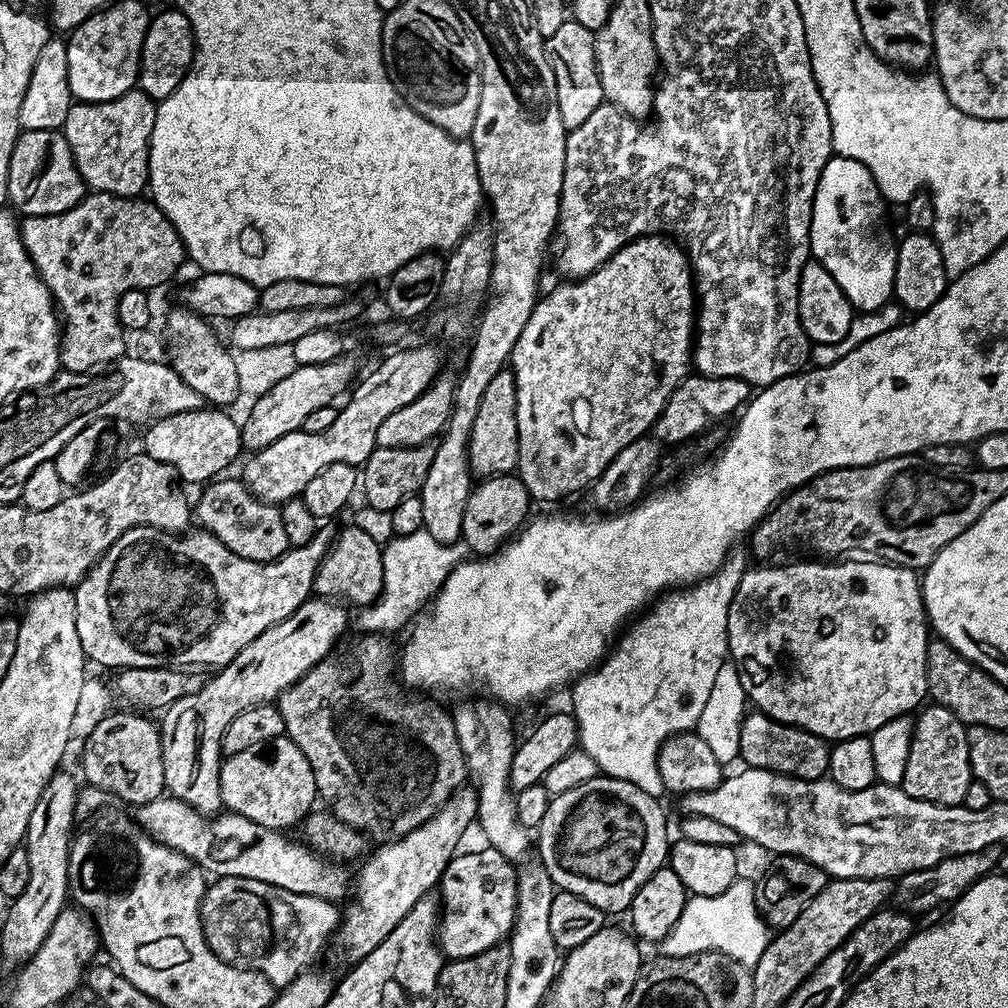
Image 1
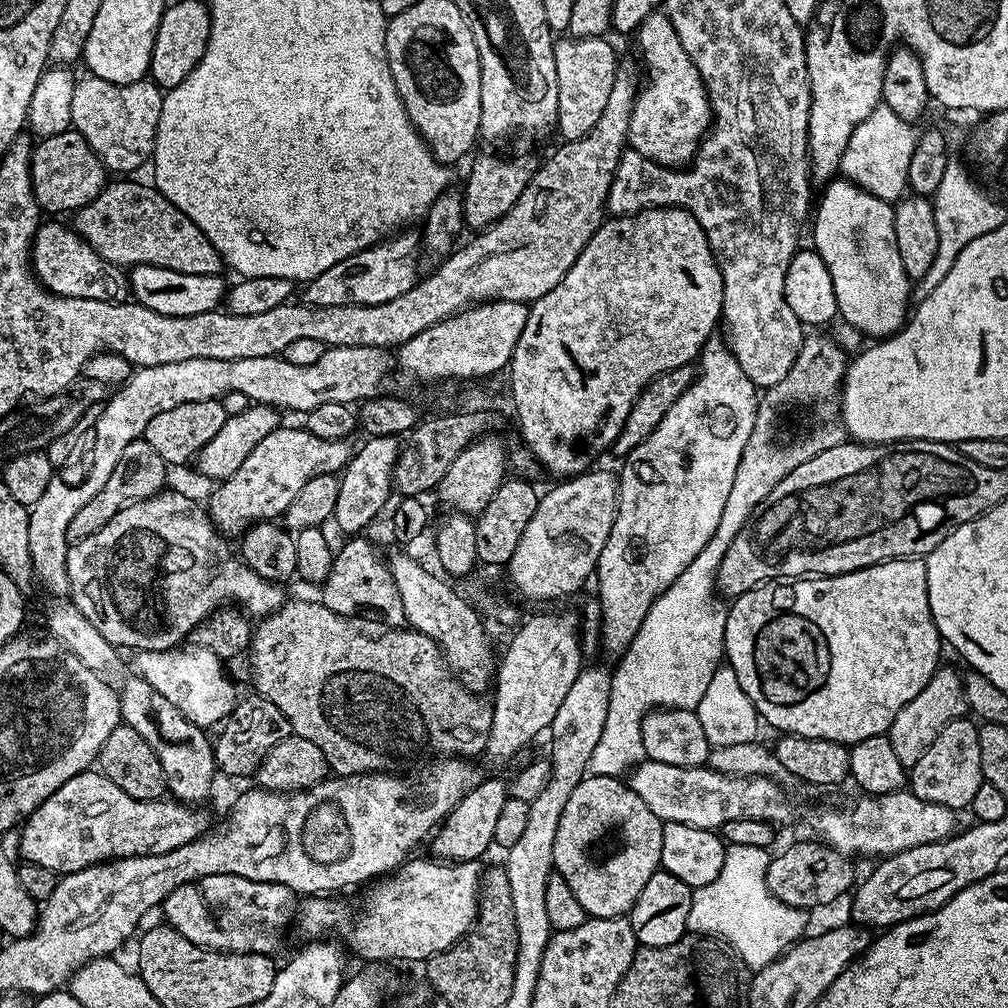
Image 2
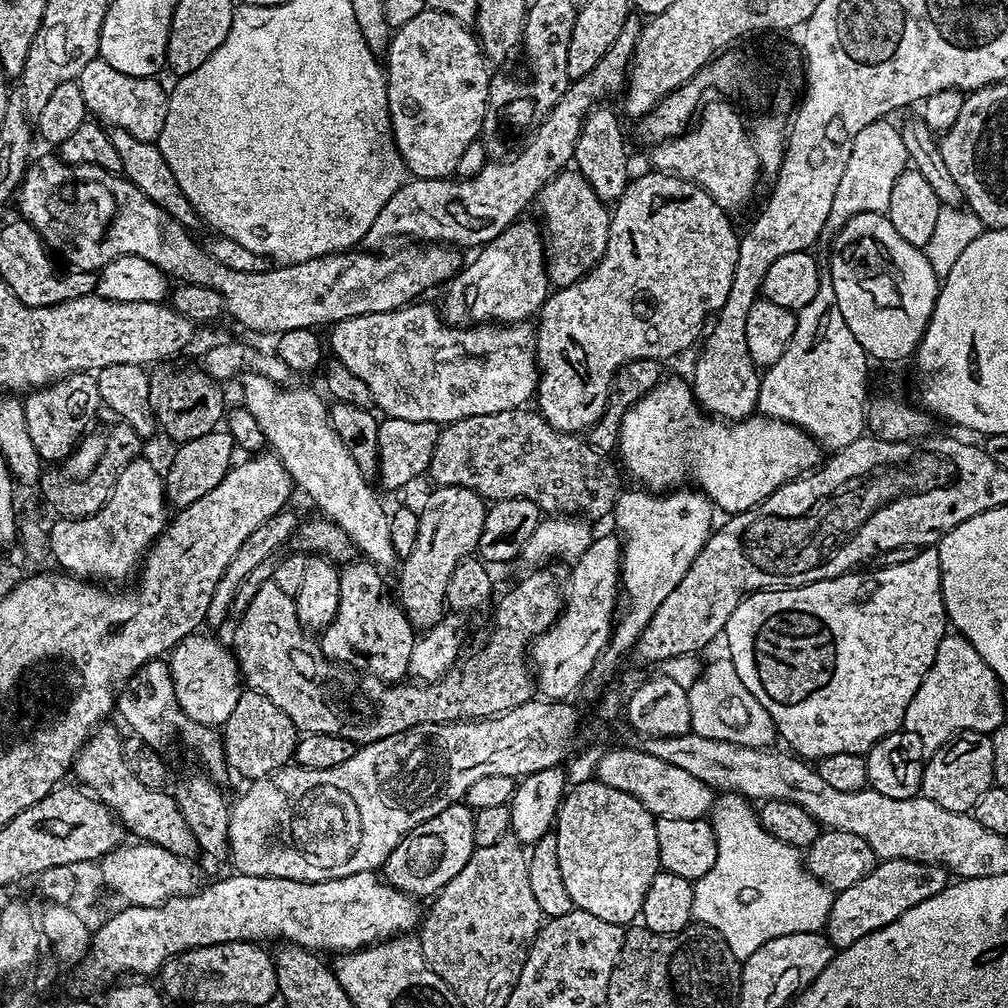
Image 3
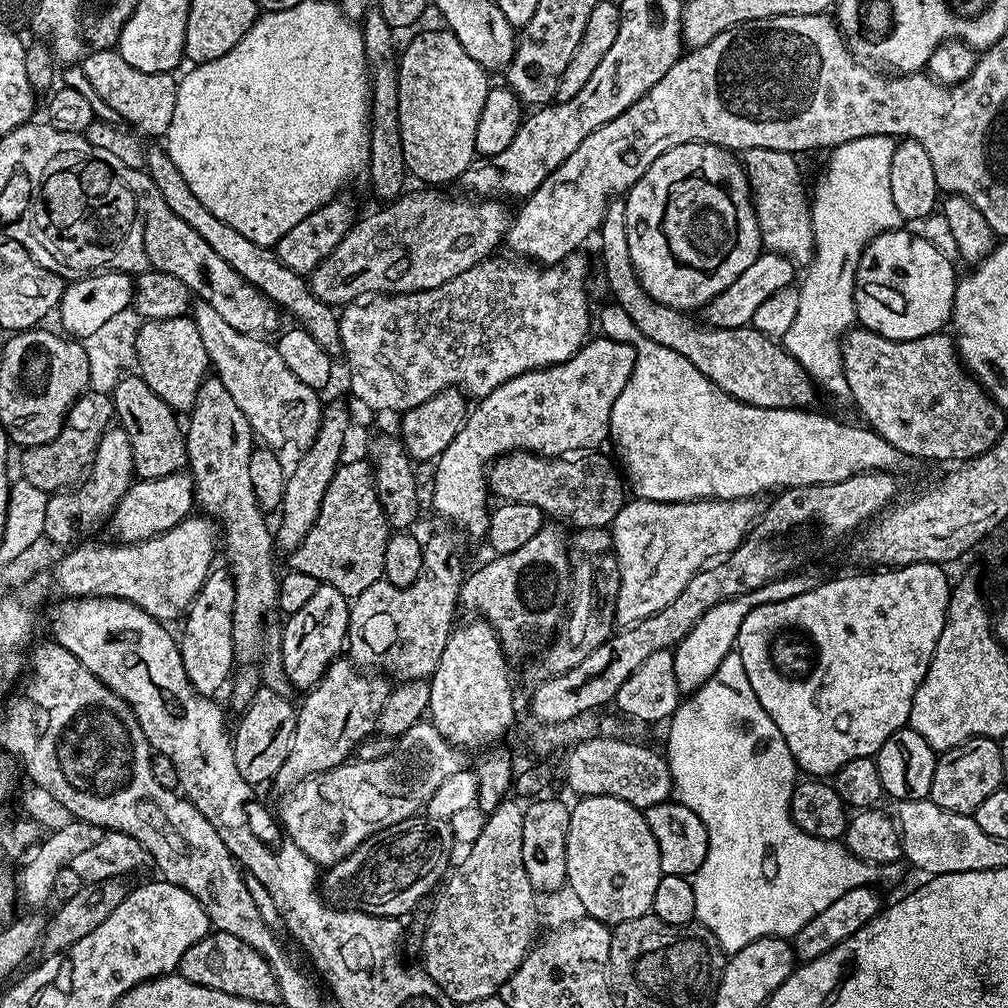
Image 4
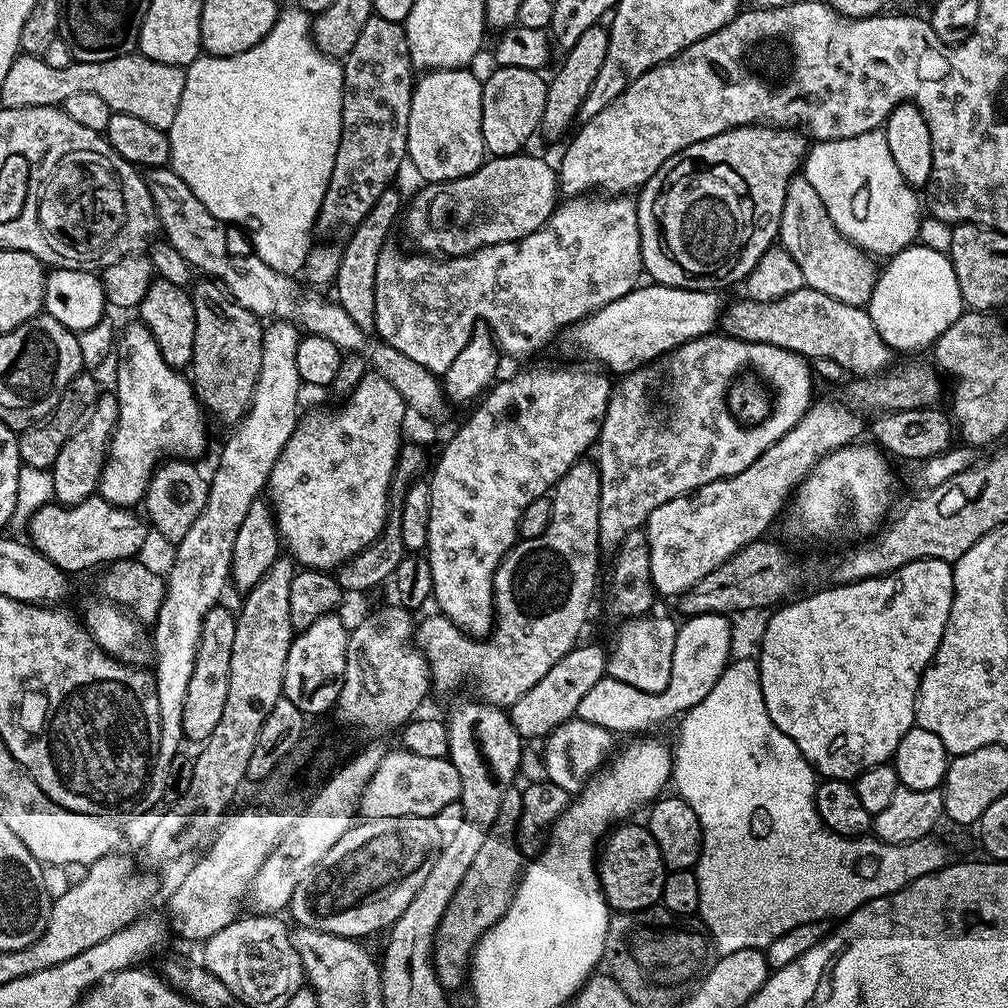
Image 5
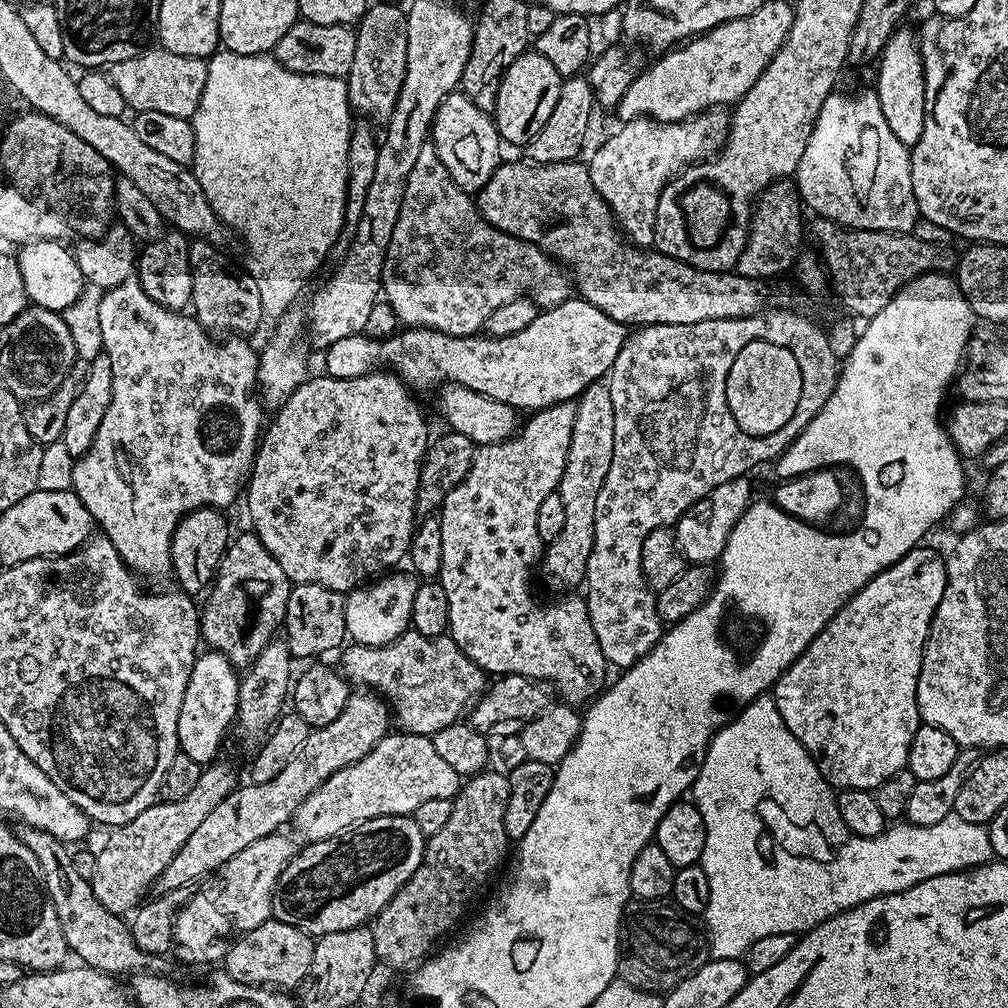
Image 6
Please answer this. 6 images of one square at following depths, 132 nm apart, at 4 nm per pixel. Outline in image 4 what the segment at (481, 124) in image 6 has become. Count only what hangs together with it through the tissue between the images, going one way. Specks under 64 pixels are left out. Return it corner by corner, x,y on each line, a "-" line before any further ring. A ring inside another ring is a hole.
447,30
441,32
424,32
421,36
416,36
408,45
403,46
398,56
399,72
398,78
398,114
400,115
401,124
401,140
402,150
405,151
405,166
407,171
417,176
420,180
425,180
428,186
444,186
440,184
448,184
451,180
459,181
463,177
464,172
471,168
477,159
476,150
476,131
478,130
478,118
482,114
482,106
486,102
486,94
490,87
489,73
485,72
482,66
478,66
478,62
474,62
474,58
470,58
470,54
466,54
466,50
462,50
462,42
458,42
458,38
454,38
454,34

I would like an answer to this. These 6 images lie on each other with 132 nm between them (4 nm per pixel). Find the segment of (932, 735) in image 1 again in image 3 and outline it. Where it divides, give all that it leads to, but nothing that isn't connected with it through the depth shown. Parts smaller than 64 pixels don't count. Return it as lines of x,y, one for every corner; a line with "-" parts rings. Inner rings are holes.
957,732
939,750
927,757
920,792
951,812
971,813
978,798
994,786
994,746
987,732

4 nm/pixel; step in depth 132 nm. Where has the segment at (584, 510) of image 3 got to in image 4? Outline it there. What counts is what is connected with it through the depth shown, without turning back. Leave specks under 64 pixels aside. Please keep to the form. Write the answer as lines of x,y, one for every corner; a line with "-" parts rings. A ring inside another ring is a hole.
506,452
497,456
487,473
491,493
501,501
538,506
556,522
569,520
573,529
608,528
626,503
626,480
608,456
580,454
575,458
538,456
535,452

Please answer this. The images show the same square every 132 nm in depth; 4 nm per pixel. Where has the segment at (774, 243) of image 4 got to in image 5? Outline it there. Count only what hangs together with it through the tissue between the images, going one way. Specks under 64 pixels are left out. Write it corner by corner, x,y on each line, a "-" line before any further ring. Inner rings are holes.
803,174
793,176
786,186
778,244
779,247
786,249
790,258
794,258
794,262
798,262
807,287
818,290
822,294
830,294
830,298
838,298
838,302
846,302
850,306
862,308
870,302
878,275
878,264
877,268
875,264
877,261
858,245
849,242
835,228
829,214
826,214
826,206
822,206
822,198
818,198
818,190
814,190
814,186
810,186
810,182

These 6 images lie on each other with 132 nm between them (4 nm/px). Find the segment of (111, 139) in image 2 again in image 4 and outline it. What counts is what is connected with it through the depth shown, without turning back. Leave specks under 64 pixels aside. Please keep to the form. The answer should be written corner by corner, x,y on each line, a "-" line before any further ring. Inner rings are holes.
97,48
87,53
88,69
85,70
84,76
88,79
89,86
96,91
95,99
114,109
117,117
137,133
145,137
163,137
170,126
170,118
174,118
177,77
170,72
146,74
142,70
134,70
134,66
126,63
115,68
108,61
111,56
114,56
111,48

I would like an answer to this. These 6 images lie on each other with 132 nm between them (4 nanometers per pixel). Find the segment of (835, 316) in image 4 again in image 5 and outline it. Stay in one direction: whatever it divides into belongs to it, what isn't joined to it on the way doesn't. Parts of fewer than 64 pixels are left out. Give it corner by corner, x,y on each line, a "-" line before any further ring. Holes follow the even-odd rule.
882,130
813,143
804,157
802,174
818,190
818,198
822,198
835,228
865,252
891,258
917,239
922,204
917,191
899,173

